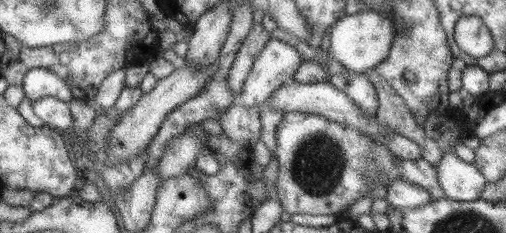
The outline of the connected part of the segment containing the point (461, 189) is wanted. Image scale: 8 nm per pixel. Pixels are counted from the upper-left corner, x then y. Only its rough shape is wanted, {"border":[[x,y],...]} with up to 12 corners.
{"border":[[455,144],[435,165],[443,194],[476,201],[486,187]]}

